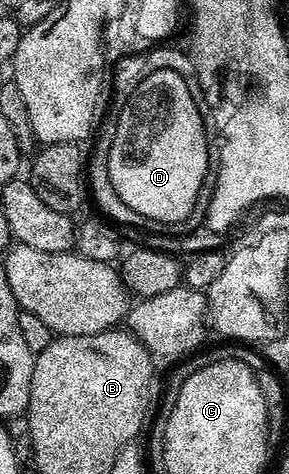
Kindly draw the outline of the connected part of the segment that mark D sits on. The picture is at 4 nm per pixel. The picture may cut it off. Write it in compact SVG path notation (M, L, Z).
M165 68L142 79L140 86L136 86L133 94L121 105L122 108L117 109L116 134L110 139L108 154L108 178L116 194L120 194L120 202L136 210L136 214L144 214L146 220L165 224L180 222L192 214L200 190L212 172L212 144L210 148L206 141L208 120L202 117L203 109L191 81L186 81L183 76L181 71Z

